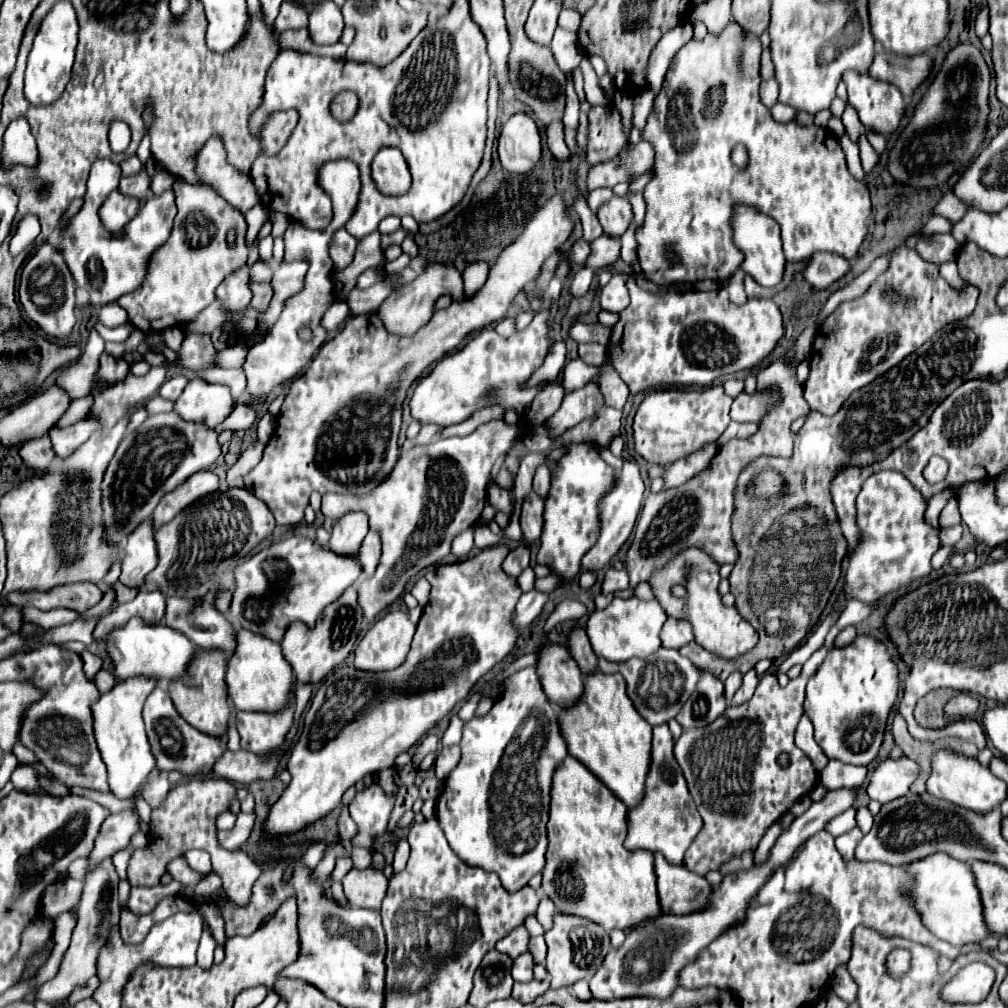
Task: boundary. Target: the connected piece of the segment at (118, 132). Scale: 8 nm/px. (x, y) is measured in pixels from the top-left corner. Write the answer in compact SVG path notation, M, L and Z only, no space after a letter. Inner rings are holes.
M114 121L110 126L108 139L110 148L114 153L124 152L131 140L129 126L123 121Z

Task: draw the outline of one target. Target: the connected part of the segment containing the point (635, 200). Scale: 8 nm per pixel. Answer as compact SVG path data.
M627 193L627 195L629 195L631 205L635 207L635 223L641 225L643 217L645 217L645 199L643 199L643 193Z

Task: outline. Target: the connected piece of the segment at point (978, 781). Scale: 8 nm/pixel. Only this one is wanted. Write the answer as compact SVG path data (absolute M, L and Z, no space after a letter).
M941 749L935 753L933 773L927 779L927 791L937 799L951 801L953 805L971 809L975 813L989 813L1007 799L1007 785L1001 779L993 777L991 771L987 767L983 767L977 759L957 755L949 749Z

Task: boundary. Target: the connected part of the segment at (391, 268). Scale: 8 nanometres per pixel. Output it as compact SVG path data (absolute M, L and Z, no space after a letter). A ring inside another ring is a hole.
M403 253L401 257L397 257L395 261L391 261L385 264L384 269L388 274L398 274L401 273L409 264L409 255Z

